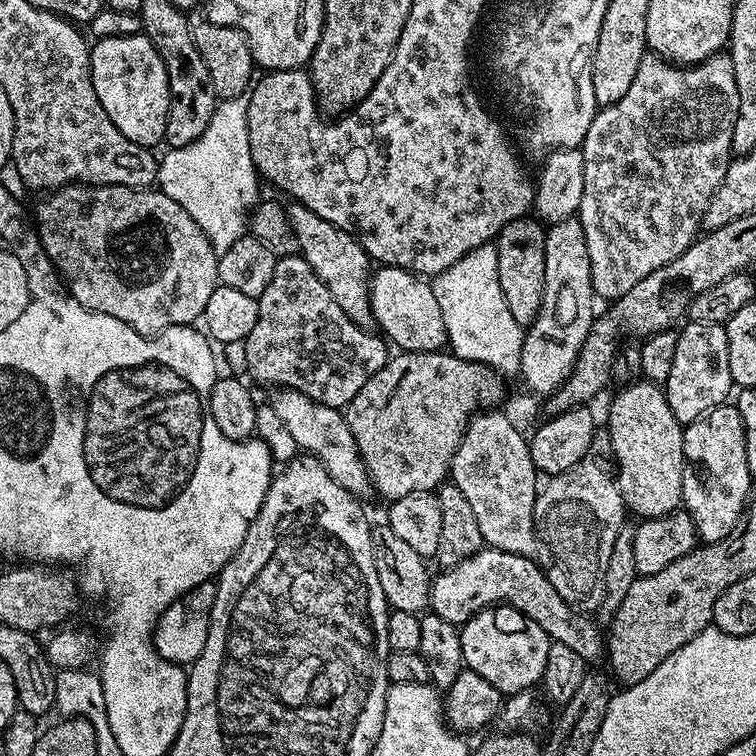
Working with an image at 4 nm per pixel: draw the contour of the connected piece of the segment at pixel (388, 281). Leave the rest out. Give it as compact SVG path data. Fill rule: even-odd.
M384 266L375 271L371 285L375 323L403 351L438 352L448 344L448 330L431 285L409 269Z

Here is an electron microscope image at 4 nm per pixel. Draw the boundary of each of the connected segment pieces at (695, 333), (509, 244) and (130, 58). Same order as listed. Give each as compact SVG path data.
M688 322L685 325L685 328L679 329L680 337L678 346L674 350L674 366L670 366L670 378L664 381L662 387L674 418L679 420L681 425L687 426L700 416L705 416L710 409L725 403L729 399L728 391L733 391L734 385L730 374L727 327L724 324L698 324L695 322Z
M525 214L519 220L511 220L494 240L498 254L498 278L502 286L502 294L506 298L506 306L510 306L510 314L514 314L514 322L522 326L531 326L536 321L544 301L545 231L545 225L539 219Z
M143 34L115 36L105 40L97 39L95 43L96 45L93 43L90 48L92 81L102 110L106 110L110 122L114 122L114 126L118 126L118 130L127 140L141 144L142 147L149 150L155 149L155 144L159 145L164 139L166 118L172 101L170 86L168 85L168 71L164 65L164 60L158 54L155 46L152 45L152 41Z

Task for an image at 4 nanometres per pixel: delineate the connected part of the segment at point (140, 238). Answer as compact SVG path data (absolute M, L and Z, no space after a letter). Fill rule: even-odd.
M97 184L95 186L69 186L53 191L52 196L36 212L40 241L46 254L52 259L72 297L91 312L110 314L140 336L159 336L168 328L188 326L204 315L210 294L218 287L216 261L218 254L210 246L201 228L192 231L192 276L180 272L171 256L172 248L164 237L160 220L188 220L186 210L178 202L159 190L141 190L121 184Z

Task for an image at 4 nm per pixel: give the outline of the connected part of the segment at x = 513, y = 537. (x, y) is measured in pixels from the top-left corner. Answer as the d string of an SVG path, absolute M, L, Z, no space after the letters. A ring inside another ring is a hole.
M503 411L484 415L477 415L473 419L468 431L464 433L464 439L460 441L458 450L452 455L451 483L456 484L458 490L470 502L470 507L477 518L478 529L481 531L481 538L487 547L525 556L526 559L533 560L541 566L551 565L552 551L544 545L536 530L534 506L538 495L538 483L536 484L538 473L528 449L525 433L514 430L514 426L510 426L508 417Z

